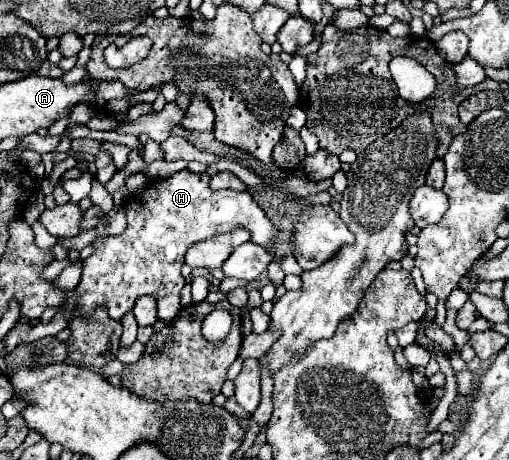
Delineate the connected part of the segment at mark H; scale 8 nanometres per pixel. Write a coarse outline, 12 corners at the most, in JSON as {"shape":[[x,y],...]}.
{"shape":[[181,170],[133,194],[63,311],[181,310],[191,244],[235,228],[281,246],[249,192]]}

